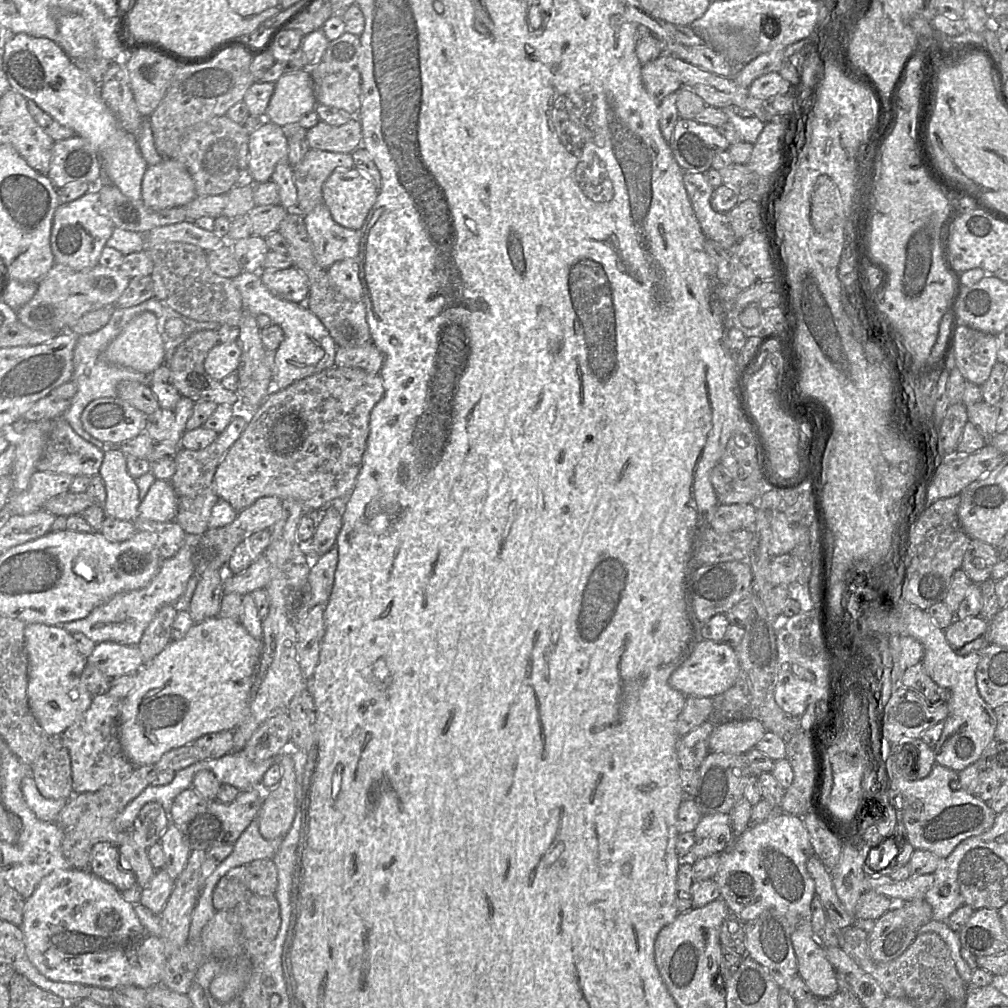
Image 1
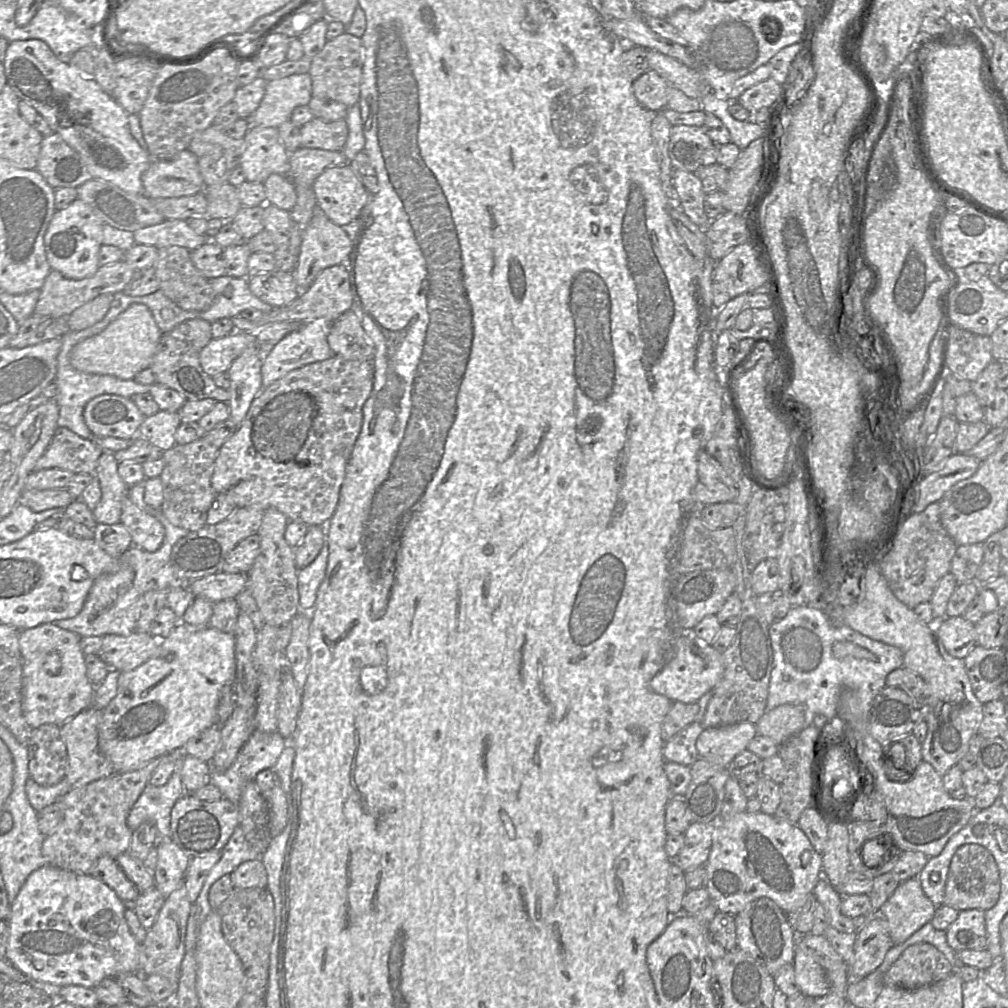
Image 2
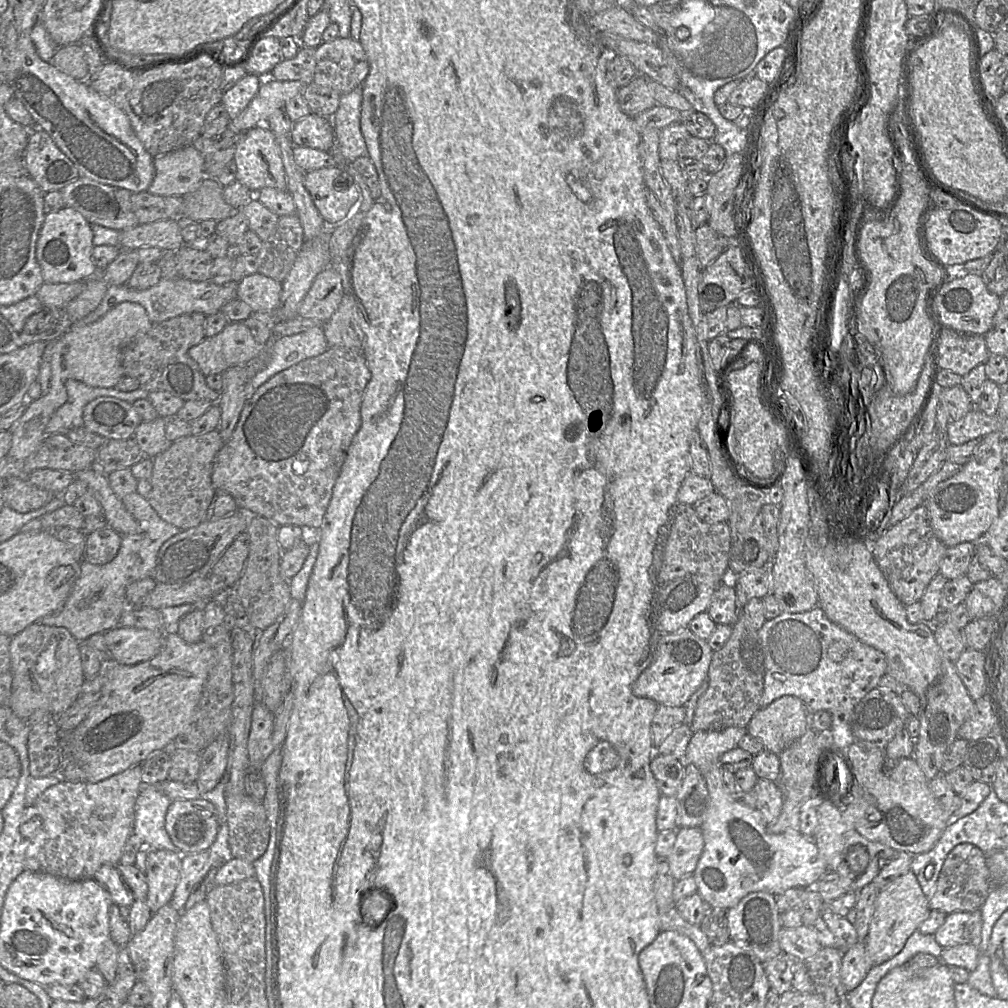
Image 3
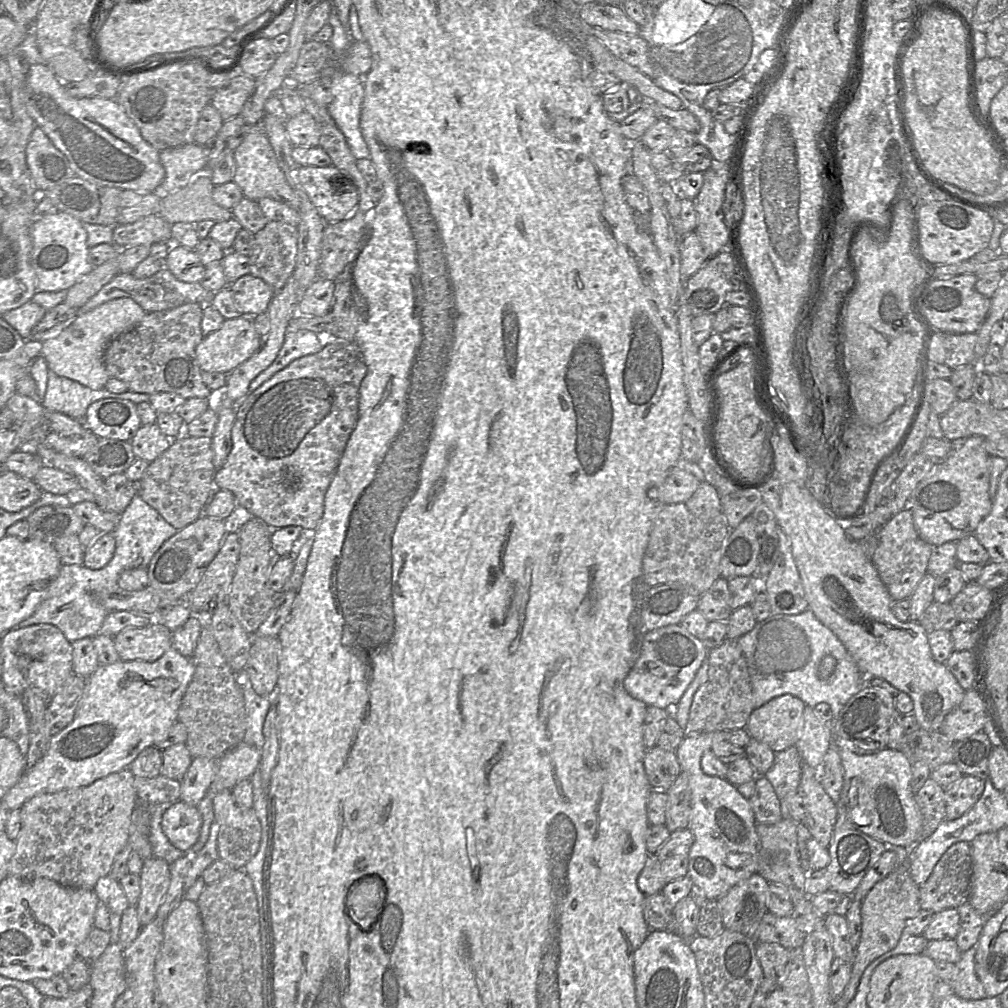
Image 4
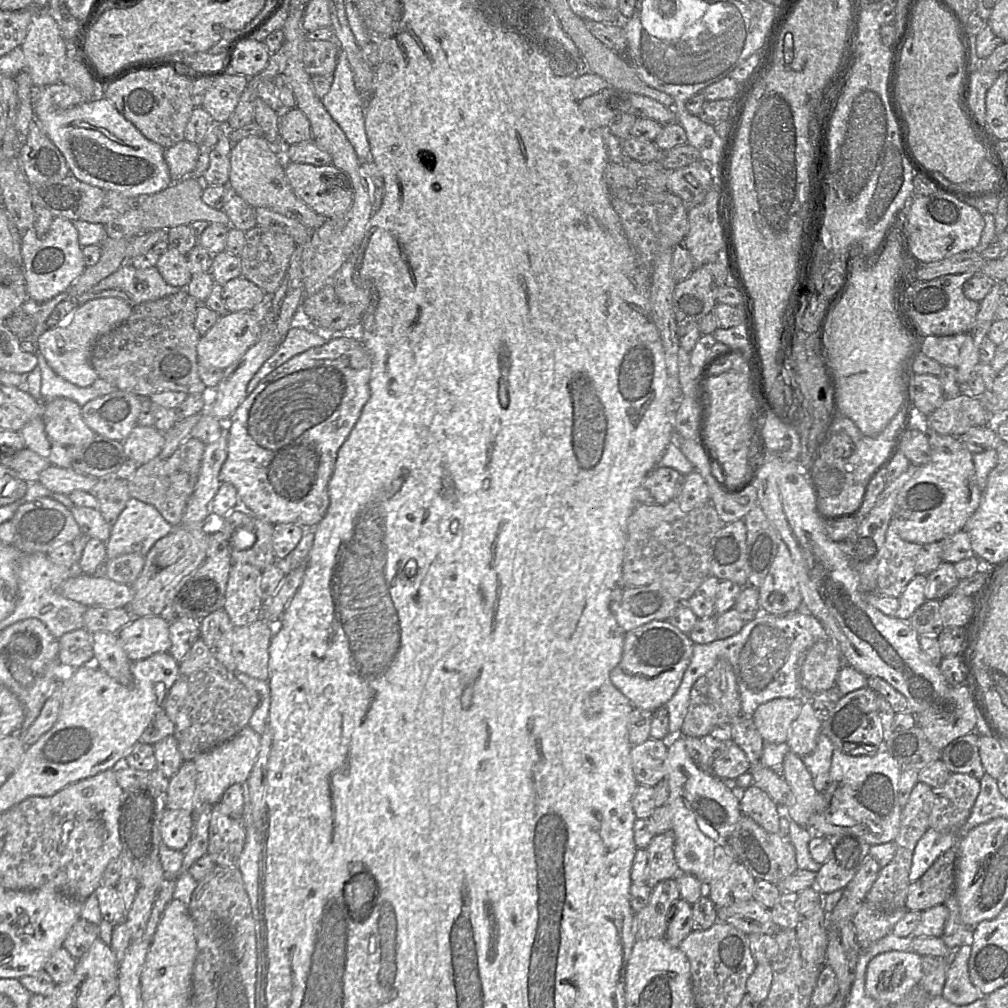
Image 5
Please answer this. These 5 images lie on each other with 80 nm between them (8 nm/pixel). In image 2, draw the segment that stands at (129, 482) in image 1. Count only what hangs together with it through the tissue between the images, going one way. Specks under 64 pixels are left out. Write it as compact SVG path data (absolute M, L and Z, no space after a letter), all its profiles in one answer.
M103 452L98 460L94 478L100 482L102 497L93 510L97 524L120 522L122 502L127 498L129 487L118 474L118 462L114 453Z

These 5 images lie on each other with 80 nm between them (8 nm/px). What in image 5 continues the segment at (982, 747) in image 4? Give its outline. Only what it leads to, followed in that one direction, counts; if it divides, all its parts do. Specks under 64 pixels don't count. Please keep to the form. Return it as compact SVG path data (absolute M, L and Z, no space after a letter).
M976 732L961 736L941 750L940 760L951 773L967 774L980 780L985 774L979 756L978 740Z

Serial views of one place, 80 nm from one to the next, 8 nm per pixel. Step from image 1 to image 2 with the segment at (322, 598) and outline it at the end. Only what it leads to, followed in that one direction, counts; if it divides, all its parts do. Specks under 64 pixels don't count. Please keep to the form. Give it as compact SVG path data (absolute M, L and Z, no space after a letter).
M325 542L318 556L305 568L298 571L298 591L300 611L310 611L316 601L317 591L321 585L328 563L328 546Z

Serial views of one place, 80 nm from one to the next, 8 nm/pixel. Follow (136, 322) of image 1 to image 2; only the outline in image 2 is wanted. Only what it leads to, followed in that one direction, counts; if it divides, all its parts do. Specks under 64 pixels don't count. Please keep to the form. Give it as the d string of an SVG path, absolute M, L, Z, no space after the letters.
M132 304L100 333L76 344L70 353L70 363L81 372L133 380L137 373L150 368L161 336L150 309L143 304Z

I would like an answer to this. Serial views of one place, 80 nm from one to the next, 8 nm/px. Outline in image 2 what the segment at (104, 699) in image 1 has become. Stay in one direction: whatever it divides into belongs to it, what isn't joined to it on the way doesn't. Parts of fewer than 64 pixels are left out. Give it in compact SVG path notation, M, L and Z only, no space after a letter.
M92 705L60 726L60 736L67 751L66 778L70 789L116 774L112 763L101 752L98 744L98 726L102 710Z

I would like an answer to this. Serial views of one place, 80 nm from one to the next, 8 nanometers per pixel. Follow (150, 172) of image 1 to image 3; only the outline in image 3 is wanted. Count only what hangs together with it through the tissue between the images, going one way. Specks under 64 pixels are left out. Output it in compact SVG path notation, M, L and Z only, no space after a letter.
M192 144L154 158L155 176L148 192L159 196L184 196L206 176L202 153Z

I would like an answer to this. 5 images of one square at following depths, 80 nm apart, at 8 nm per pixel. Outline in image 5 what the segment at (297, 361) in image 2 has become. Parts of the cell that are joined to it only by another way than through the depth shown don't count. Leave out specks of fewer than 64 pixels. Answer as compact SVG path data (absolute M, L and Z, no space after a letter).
M290 327L284 340L277 347L274 354L260 367L249 381L246 388L247 395L256 388L263 378L292 357L310 348L322 346L326 342L327 340L319 336L313 329Z

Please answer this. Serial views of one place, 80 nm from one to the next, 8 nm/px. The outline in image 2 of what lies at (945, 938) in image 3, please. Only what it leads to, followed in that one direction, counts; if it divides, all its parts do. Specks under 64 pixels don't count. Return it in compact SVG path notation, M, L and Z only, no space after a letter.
M982 910L959 911L957 919L945 930L947 943L960 950L987 950L985 915Z

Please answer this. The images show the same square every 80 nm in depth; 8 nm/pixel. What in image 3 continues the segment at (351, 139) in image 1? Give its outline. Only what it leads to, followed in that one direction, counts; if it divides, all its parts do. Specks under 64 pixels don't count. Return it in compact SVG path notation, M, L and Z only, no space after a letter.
M311 112L294 122L290 140L295 146L331 152L336 145L332 120Z

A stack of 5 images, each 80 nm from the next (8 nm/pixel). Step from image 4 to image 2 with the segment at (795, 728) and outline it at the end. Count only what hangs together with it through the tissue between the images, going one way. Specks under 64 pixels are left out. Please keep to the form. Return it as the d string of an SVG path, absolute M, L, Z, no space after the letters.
M782 704L765 713L755 724L757 735L772 739L779 746L804 728L802 707Z

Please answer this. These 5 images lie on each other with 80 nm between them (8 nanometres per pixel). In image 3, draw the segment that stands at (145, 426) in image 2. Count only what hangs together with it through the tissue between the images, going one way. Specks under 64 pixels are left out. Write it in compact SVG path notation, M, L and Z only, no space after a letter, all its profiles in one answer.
M158 416L152 421L141 421L132 438L146 457L154 458L172 444L165 435L166 419Z

